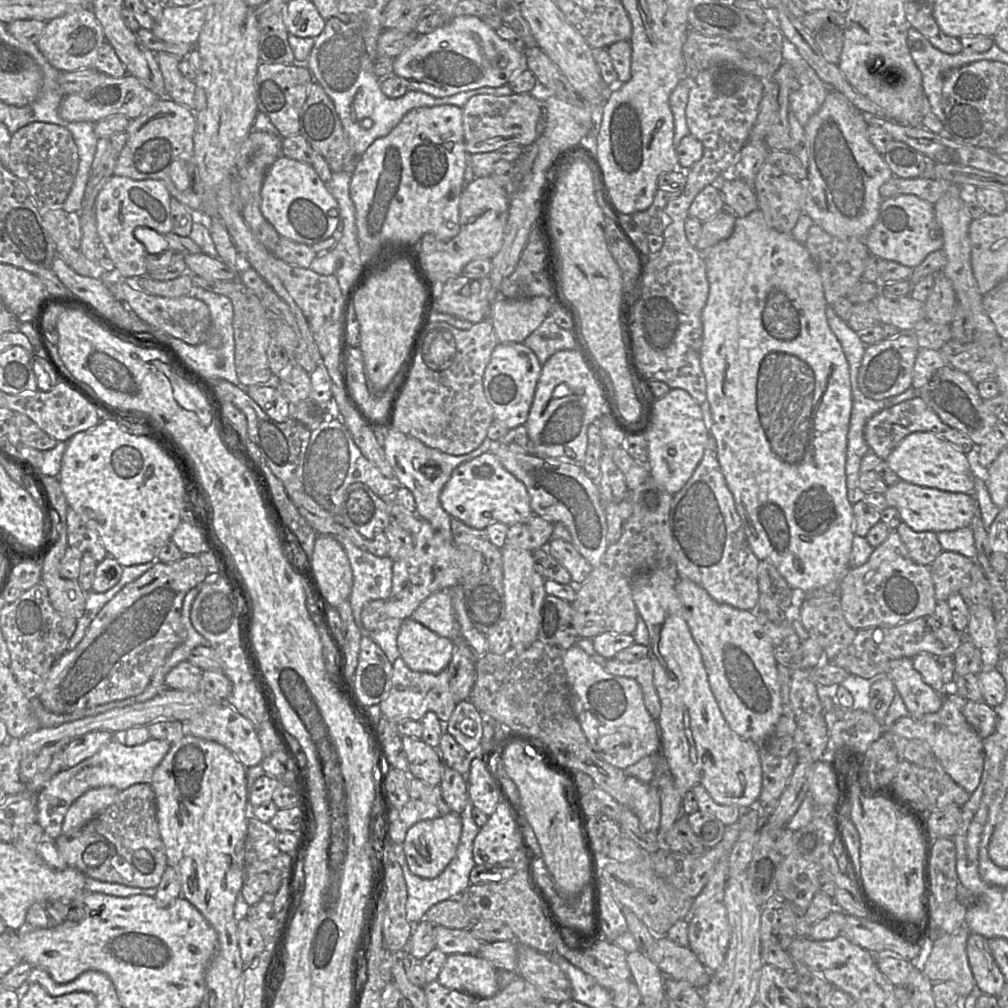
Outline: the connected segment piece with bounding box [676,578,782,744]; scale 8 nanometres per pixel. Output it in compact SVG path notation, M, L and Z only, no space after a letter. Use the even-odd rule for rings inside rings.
M687 578L679 579L676 590L684 618L701 652L711 691L724 719L741 738L760 743L771 733L782 714L778 663L773 654L775 646L759 625L753 610L740 610L718 603L705 589Z

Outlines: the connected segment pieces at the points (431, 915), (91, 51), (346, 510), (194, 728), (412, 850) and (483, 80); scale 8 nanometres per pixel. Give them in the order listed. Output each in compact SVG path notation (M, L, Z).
M460 895L459 898L450 898L432 906L424 919L450 929L468 929L473 923L472 917L460 900Z
M91 8L73 10L46 23L36 46L49 63L60 72L93 68L98 51L106 42L104 31Z
M361 482L351 484L346 490L341 511L334 518L346 528L346 536L354 545L375 556L385 557L388 555L389 542L383 532L391 524L388 503L367 485Z
M223 701L212 703L199 716L189 720L185 725L188 734L226 747L247 769L260 764L263 759L261 744L252 721Z
M455 812L414 824L407 831L405 840L402 843L409 870L414 875L424 879L433 879L439 876L454 858L461 833L461 815Z
M458 16L429 33L415 37L406 50L394 58L393 65L393 75L404 79L409 90L443 98L508 84L524 68L524 56L480 18Z

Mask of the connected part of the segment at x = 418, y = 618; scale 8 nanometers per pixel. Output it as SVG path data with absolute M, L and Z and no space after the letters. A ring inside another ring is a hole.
M450 589L431 594L414 610L410 619L451 640L454 644L460 642Z

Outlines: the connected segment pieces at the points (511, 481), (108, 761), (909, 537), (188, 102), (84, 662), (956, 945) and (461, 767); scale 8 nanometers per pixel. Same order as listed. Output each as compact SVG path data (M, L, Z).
M490 451L455 468L439 500L442 508L452 518L475 529L485 529L495 523L510 526L534 515L524 484L509 473L497 456Z
M114 737L91 757L72 768L62 770L41 789L38 796L37 824L44 829L46 839L56 839L55 824L50 811L52 804L63 799L68 808L71 803L93 788L114 786L121 791L135 784L150 783L156 767L169 751L168 746L168 741L153 738L140 745L126 746Z
M901 523L894 530L899 534L910 558L916 564L930 565L943 551L937 533L916 532L905 523Z
M166 52L156 53L156 58L163 75L168 99L194 111L195 81L190 81L180 72L180 59Z
M187 555L172 563L156 562L135 581L123 587L96 615L85 636L73 649L64 653L52 666L39 699L44 707L58 714L124 700L141 694L151 678L169 656L185 640L181 610L186 594L207 577L199 555Z
M963 926L953 933L941 933L921 972L932 983L946 983L965 997L976 989L967 956L971 931Z
M444 732L437 747L445 767L452 768L463 776L468 776L474 759L481 759L487 750L481 749L481 744L473 752L467 752L450 734Z

